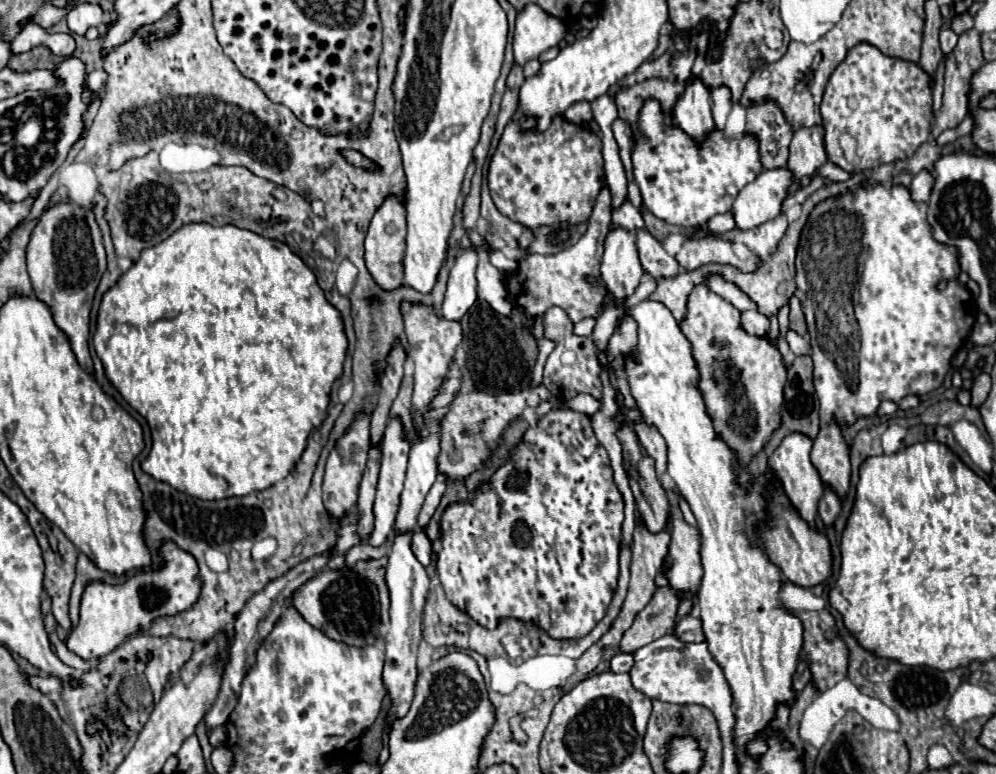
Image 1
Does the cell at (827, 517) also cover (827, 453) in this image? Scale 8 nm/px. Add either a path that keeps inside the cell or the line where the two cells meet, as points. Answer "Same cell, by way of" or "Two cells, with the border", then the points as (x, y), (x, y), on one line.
Two cells, with the border (824, 485), (827, 485), (840, 498), (841, 502)

